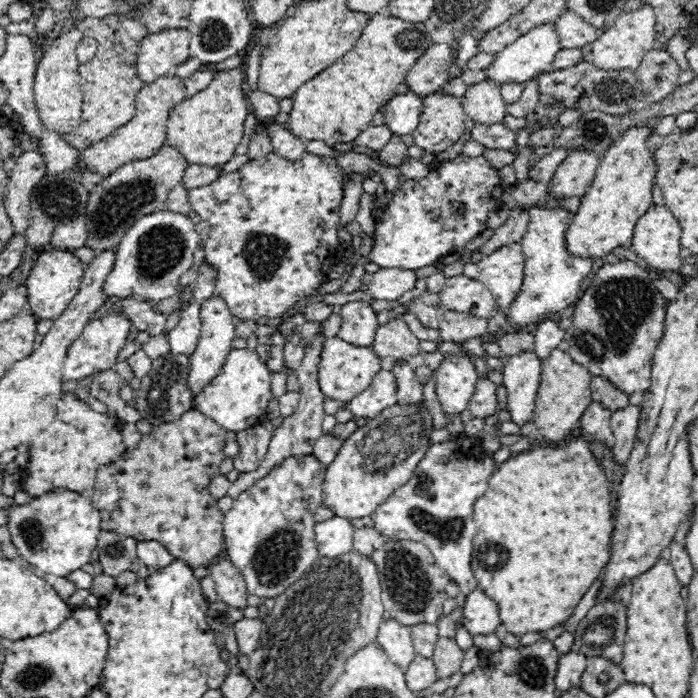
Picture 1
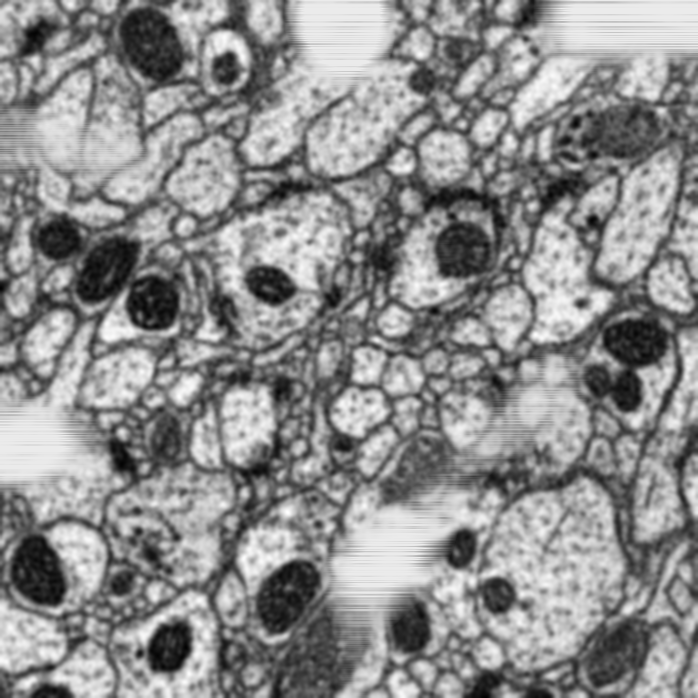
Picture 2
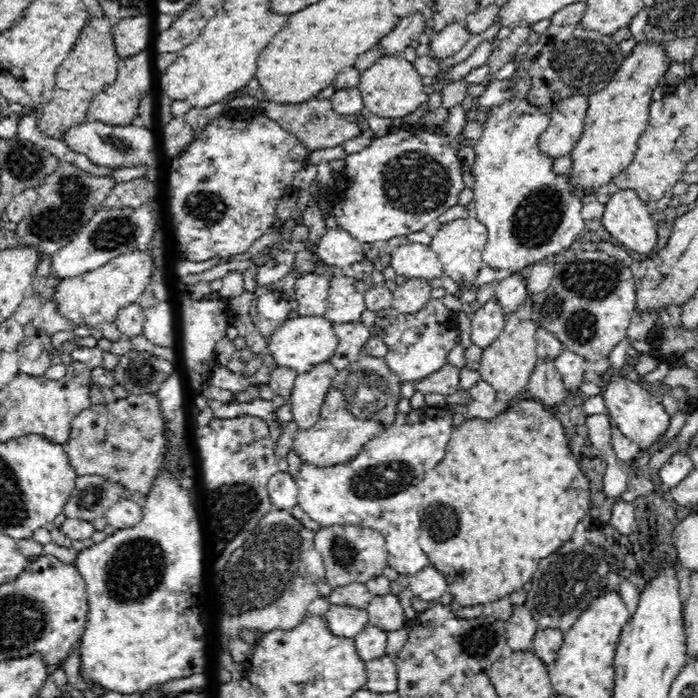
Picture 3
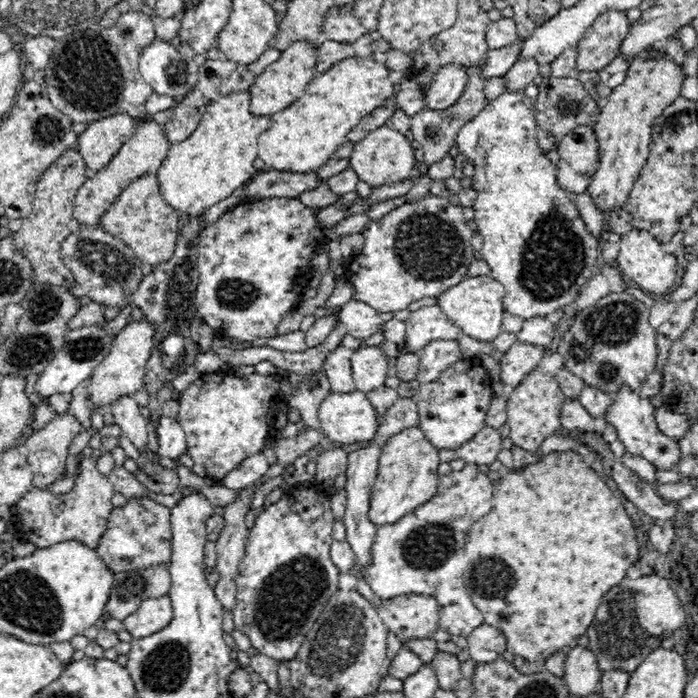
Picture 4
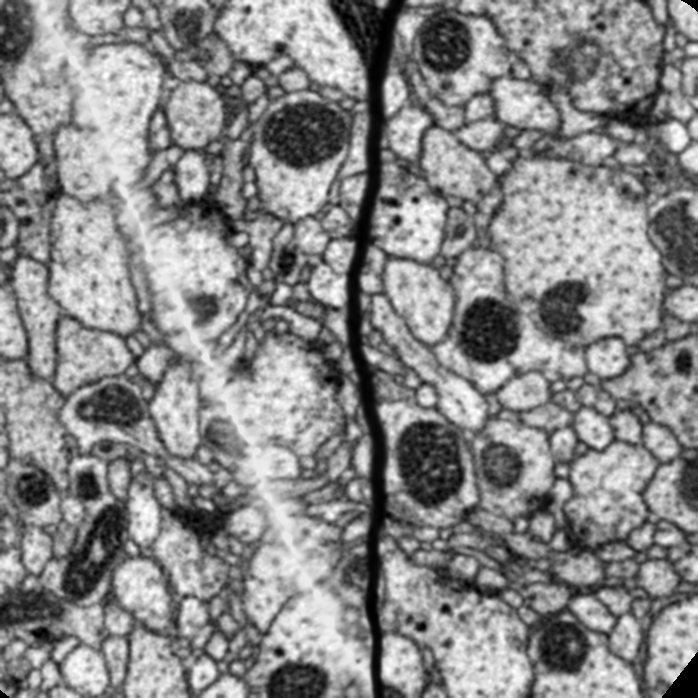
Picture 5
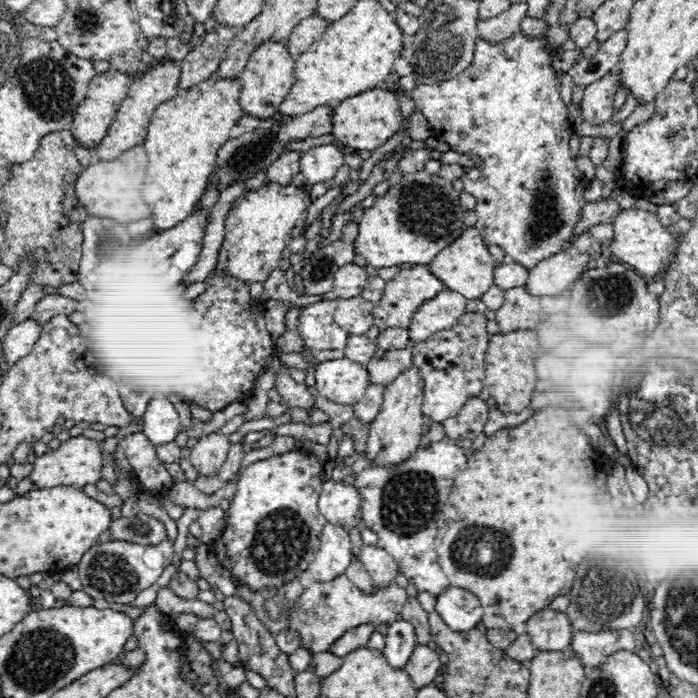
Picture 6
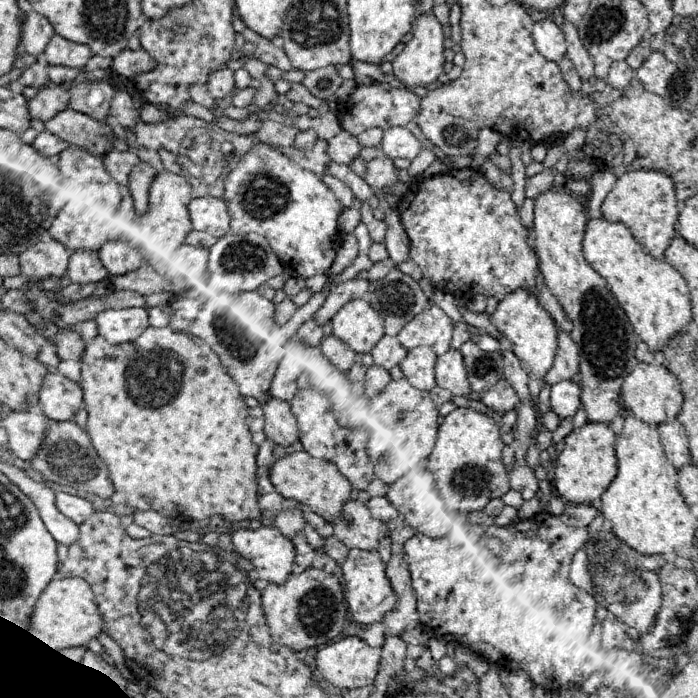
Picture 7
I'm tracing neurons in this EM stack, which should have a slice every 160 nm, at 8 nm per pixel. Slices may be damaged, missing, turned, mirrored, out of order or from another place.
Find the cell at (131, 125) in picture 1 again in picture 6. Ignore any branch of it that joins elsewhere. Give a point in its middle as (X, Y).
(144, 94)

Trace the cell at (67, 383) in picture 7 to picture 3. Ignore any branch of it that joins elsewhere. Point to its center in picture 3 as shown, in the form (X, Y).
(522, 628)

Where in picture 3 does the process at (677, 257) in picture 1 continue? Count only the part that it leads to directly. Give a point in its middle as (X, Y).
(626, 217)

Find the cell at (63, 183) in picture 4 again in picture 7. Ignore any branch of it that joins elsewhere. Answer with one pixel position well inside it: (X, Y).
(634, 128)

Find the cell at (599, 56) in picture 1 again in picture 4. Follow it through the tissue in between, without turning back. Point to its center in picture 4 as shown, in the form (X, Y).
(599, 45)

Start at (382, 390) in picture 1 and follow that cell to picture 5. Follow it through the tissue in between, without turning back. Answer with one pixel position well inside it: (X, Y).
(460, 402)

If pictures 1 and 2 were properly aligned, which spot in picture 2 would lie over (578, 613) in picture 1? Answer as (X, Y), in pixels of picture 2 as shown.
(583, 656)

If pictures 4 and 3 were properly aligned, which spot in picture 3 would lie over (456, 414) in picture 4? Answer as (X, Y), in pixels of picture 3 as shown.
(425, 350)

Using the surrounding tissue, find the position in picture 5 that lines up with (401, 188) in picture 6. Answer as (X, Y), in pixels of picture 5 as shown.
(267, 138)

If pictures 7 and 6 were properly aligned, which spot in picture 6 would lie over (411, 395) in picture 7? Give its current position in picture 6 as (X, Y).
(381, 302)

